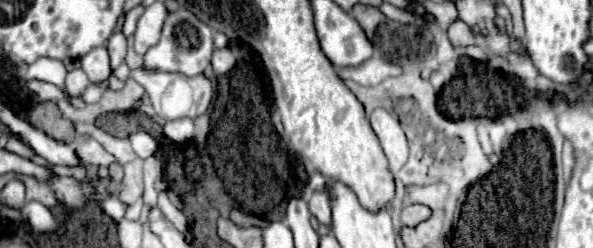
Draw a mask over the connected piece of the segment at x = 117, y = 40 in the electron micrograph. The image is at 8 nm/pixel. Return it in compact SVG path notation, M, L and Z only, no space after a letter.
M122 30L114 32L108 38L108 54L110 54L112 68L116 68L120 62L124 62L124 56L126 56L126 36L122 34Z

